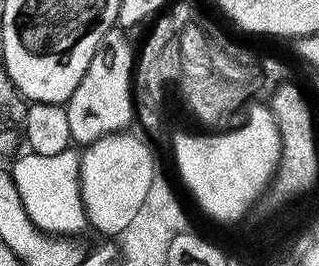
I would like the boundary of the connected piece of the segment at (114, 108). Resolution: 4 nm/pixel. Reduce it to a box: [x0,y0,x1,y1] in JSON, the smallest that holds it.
[65,29,136,144]

